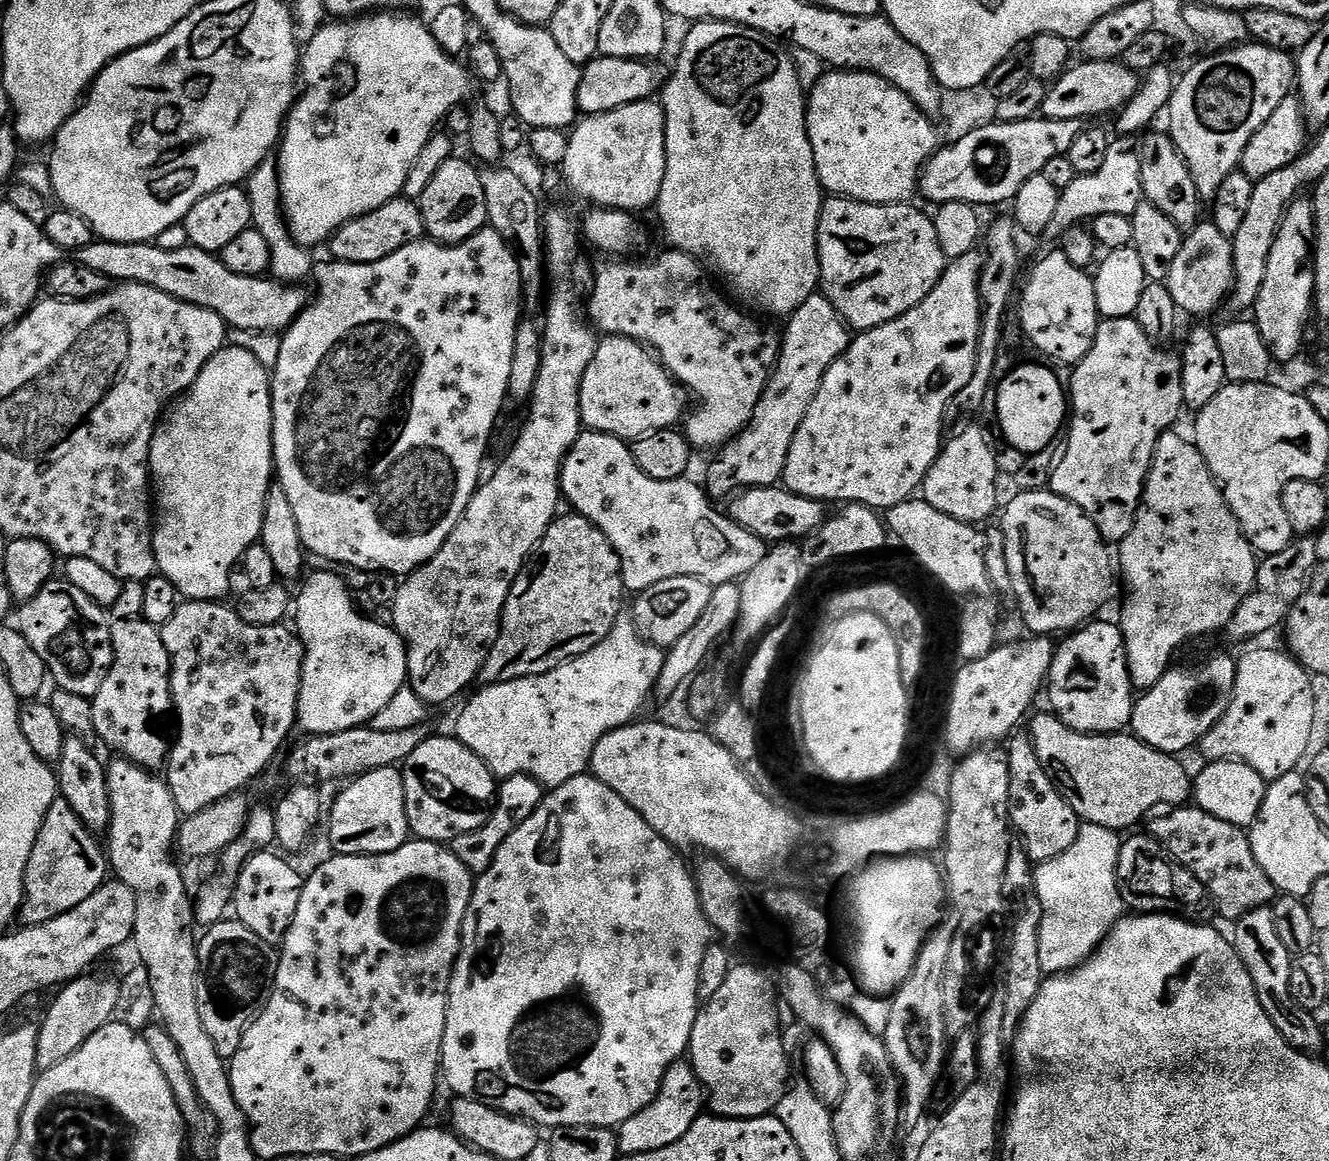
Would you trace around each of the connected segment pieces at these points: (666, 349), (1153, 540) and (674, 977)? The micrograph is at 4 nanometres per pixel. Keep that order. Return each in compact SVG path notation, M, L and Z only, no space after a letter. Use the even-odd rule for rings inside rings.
M675 250L667 251L668 252L658 253L653 260L636 260L640 258L601 259L604 261L596 268L596 281L592 284L592 297L590 297L589 300L587 297L586 300L586 316L601 333L610 336L625 336L631 340L639 340L641 344L647 346L655 353L660 363L664 365L664 369L670 373L673 380L675 380L681 388L690 393L691 399L692 396L696 399L697 408L694 409L693 412L691 409L691 411L687 413L686 419L682 424L682 431L688 443L696 450L700 450L700 448L719 450L723 448L729 440L733 440L735 436L739 436L741 429L748 424L752 417L754 406L758 406L758 402L762 398L762 394L768 385L768 379L772 377L772 370L776 366L776 360L780 356L780 336L777 335L777 333L772 333L768 328L763 328L763 326L756 321L759 319L757 319L755 315L745 314L741 311L731 299L726 298L723 291L720 291L721 293L716 292L717 285L710 279L709 273L700 261L685 252L677 252Z
M1169 430L1162 434L1162 438L1158 438L1158 446L1154 450L1152 465L1144 483L1140 509L1136 511L1136 524L1130 530L1130 534L1126 534L1126 538L1119 541L1118 544L1118 548L1120 548L1120 572L1124 575L1124 588L1128 591L1124 596L1124 609L1120 612L1118 623L1120 632L1124 636L1124 649L1128 659L1128 676L1132 680L1133 689L1136 690L1147 690L1154 687L1164 676L1164 673L1169 671L1170 665L1173 663L1173 661L1171 662L1172 655L1191 636L1204 636L1207 632L1218 631L1219 628L1220 631L1227 629L1230 618L1234 618L1234 610L1238 610L1238 606L1244 601L1246 594L1250 594L1250 590L1256 585L1258 556L1252 547L1252 543L1244 537L1244 532L1240 529L1240 523L1234 518L1230 506L1225 502L1224 496L1220 492L1220 485L1210 474L1210 470L1195 443L1189 437L1187 440L1186 437L1179 436L1178 433L1179 431Z
M591 774L570 778L570 782L551 789L545 795L543 802L538 806L538 810L534 810L534 814L530 814L530 818L523 820L507 836L498 852L494 854L488 869L479 873L472 885L472 897L468 903L468 909L464 915L464 925L460 931L460 953L456 959L456 968L452 972L452 981L448 987L446 1030L440 1047L442 1080L443 1083L444 1080L448 1083L448 1088L453 1092L451 1094L453 1097L461 1100L477 1100L511 1116L522 1116L526 1120L531 1120L533 1124L543 1126L548 1130L573 1128L574 1126L615 1129L617 1126L626 1123L630 1118L634 1118L634 1114L641 1112L650 1103L660 1089L660 1083L664 1080L666 1070L672 1063L679 1061L688 1051L688 1043L694 1030L698 1005L701 1003L698 998L698 970L702 970L702 958L706 954L706 950L714 943L714 929L708 923L707 916L703 912L703 906L700 905L693 873L690 868L684 865L684 860L680 856L683 855L673 848L663 836L658 835L650 826L650 822L646 822L646 818L642 818L642 814L638 814L638 810L634 810L634 806L630 806L625 800L618 798L618 794L614 794L614 790L610 790L610 786L606 786Z

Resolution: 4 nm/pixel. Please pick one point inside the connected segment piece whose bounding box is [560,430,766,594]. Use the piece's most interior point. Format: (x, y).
(661, 529)

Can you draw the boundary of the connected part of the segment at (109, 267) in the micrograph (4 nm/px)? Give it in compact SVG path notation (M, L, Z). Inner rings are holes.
M97 239L90 246L80 249L78 260L83 267L107 276L109 281L154 286L154 290L162 290L182 302L214 310L214 314L222 317L229 329L280 334L301 316L310 303L307 287L282 284L264 276L234 274L226 270L219 255L191 246L182 250L162 250L154 242L119 244Z

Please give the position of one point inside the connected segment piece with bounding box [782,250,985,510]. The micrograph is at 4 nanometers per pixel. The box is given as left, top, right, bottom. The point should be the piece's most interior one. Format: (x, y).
(873, 431)

